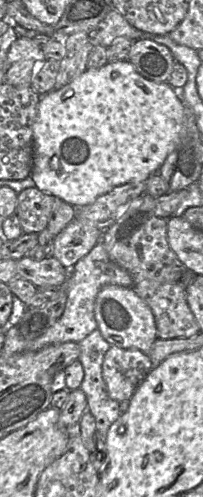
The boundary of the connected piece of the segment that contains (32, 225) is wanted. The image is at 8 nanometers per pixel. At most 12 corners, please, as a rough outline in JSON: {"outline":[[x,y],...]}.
{"outline":[[37,187],[18,194],[23,234],[47,228],[56,199]]}

